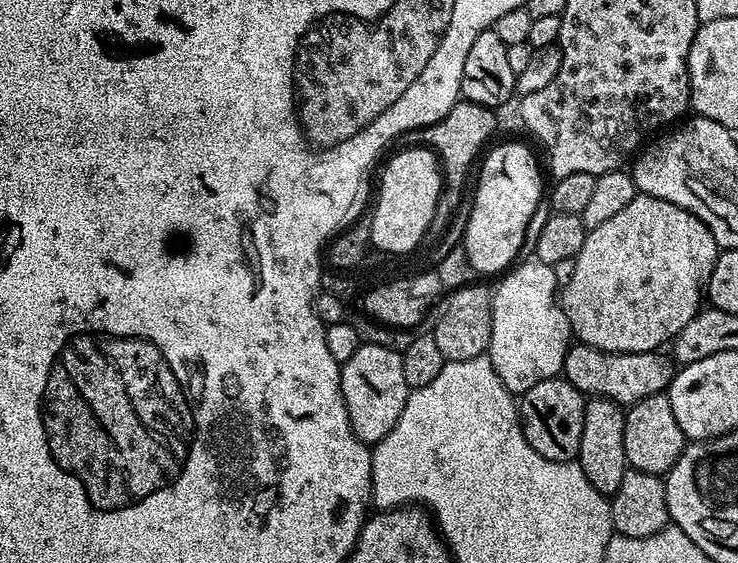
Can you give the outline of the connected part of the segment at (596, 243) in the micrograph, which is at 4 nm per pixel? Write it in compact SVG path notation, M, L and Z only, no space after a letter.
M637 194L614 218L602 226L587 229L582 250L576 255L574 274L562 286L564 313L579 343L589 344L603 352L655 352L663 349L694 318L702 307L702 297L714 262L718 245L714 234L694 214L666 202Z

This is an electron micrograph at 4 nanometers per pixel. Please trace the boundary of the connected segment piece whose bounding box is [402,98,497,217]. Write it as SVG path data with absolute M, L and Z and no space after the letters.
M461 98L438 122L428 124L424 128L412 128L404 133L402 140L405 145L430 148L440 161L443 184L434 216L457 215L456 207L464 196L464 183L468 180L468 171L471 170L472 163L474 168L478 157L485 151L484 143L491 138L492 131L496 128L496 116L497 113L493 109Z

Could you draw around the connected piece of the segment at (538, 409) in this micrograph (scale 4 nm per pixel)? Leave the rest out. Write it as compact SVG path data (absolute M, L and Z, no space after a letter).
M560 376L550 378L546 382L538 382L538 386L530 386L530 390L523 392L518 400L524 437L530 442L530 446L534 446L534 450L538 450L538 454L542 454L542 458L559 464L575 461L582 446L585 403L584 393Z

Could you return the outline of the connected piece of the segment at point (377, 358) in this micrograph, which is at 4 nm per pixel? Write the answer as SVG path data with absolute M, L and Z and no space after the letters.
M361 343L354 358L347 360L340 369L340 385L352 429L363 444L374 446L394 430L394 422L398 422L410 391L406 374L402 374L401 353L386 346Z

